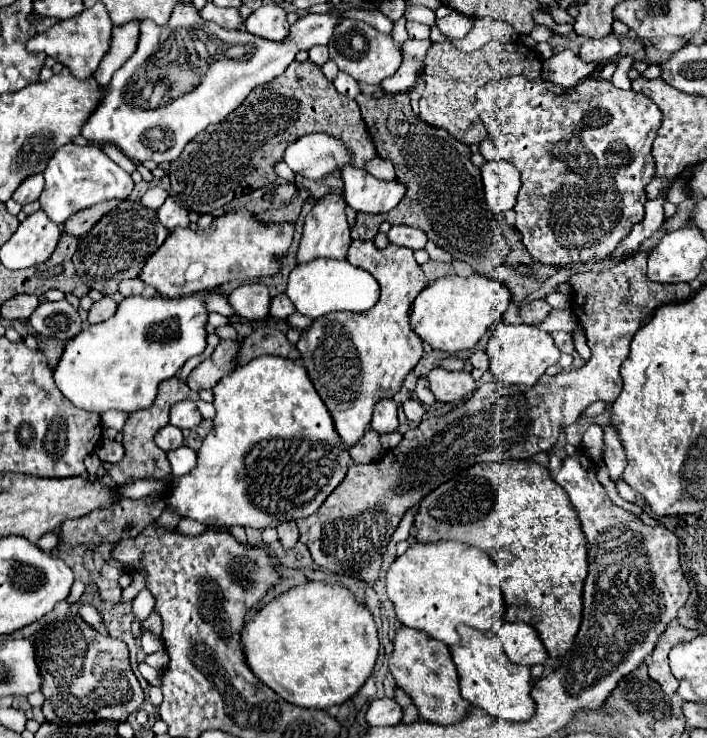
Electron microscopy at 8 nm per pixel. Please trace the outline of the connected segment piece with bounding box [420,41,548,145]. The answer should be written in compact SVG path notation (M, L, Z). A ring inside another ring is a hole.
M442 41L442 43L432 43L432 47L424 57L426 89L420 99L420 117L434 127L446 129L450 135L454 135L458 141L466 145L480 143L488 135L478 113L476 115L474 111L476 89L478 93L478 89L490 81L500 81L500 79L518 77L518 75L548 89L546 81L542 81L540 77L542 61L534 49L528 49L518 41L510 41L502 45L496 41L490 41L479 50L476 50L476 53L460 53L458 49L454 49L450 41Z

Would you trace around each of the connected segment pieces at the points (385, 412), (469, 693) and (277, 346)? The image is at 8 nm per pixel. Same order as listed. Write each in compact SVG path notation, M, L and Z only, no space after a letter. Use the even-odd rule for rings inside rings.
M382 399L374 407L374 417L372 417L372 429L376 433L392 433L398 431L398 405L394 399Z
M460 625L458 635L460 641L450 647L450 653L460 675L462 697L468 699L472 705L488 711L494 717L502 717L508 721L530 719L534 713L534 701L530 699L530 689L532 689L530 667L508 661L502 643L492 631L478 631Z
M260 327L250 337L242 341L242 349L238 353L238 365L244 365L260 355L280 355L288 359L300 359L298 349L286 339L286 335L278 327Z

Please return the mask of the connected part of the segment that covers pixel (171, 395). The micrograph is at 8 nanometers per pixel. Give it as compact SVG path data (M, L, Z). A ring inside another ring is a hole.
M170 377L170 381L162 381L160 389L158 389L158 397L154 399L154 405L150 405L150 409L140 409L128 415L126 425L122 429L124 433L124 459L116 465L112 465L110 469L110 477L116 485L126 483L126 481L136 481L142 477L168 477L170 475L170 463L166 459L166 453L162 449L158 449L158 445L154 443L154 433L158 429L162 429L164 425L168 425L168 415L170 415L170 407L178 401L188 399L192 393L186 385L186 381L182 381L180 377Z

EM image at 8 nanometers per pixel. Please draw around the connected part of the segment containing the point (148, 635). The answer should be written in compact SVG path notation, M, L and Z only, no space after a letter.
M142 629L142 635L140 638L141 646L147 655L153 654L159 650L164 649L163 642L160 642L160 637L157 637L150 631Z

